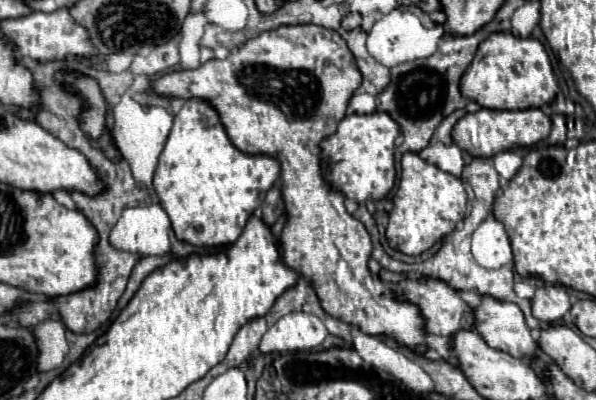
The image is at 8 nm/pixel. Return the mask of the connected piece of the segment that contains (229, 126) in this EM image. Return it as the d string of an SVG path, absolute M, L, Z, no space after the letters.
M298 24L298 26L280 26L276 30L270 30L270 32L262 32L258 38L250 38L250 42L246 42L244 46L240 48L234 48L230 52L228 58L224 60L210 60L206 64L202 64L200 68L196 70L182 70L182 72L170 72L166 76L162 76L160 80L156 80L152 84L154 92L158 94L164 94L164 96L176 96L176 98L190 98L190 94L194 98L204 98L208 100L220 114L220 120L232 140L232 144L246 152L246 154L270 154L270 156L276 156L280 160L280 166L282 166L282 198L284 198L284 204L286 204L286 212L288 212L288 222L280 234L280 248L282 248L282 256L284 256L284 262L294 268L298 274L302 276L308 276L312 280L312 286L320 298L320 304L322 308L334 316L334 318L340 318L352 326L356 326L360 332L364 334L372 334L372 336L378 336L378 334L384 334L384 336L390 336L394 338L396 342L408 346L408 348L414 348L416 352L424 354L428 350L426 342L424 342L424 318L420 314L420 310L410 304L410 302L400 302L394 298L394 292L390 288L386 288L380 280L376 280L370 270L368 270L368 258L370 258L370 252L372 252L372 242L370 242L370 236L364 228L364 224L360 220L356 220L354 216L350 216L344 208L344 194L340 190L336 190L330 182L326 182L326 178L322 176L322 166L320 166L320 142L334 134L338 122L344 118L346 114L346 108L350 104L350 98L354 96L356 88L362 84L362 74L358 74L358 66L354 66L354 54L350 54L350 48L346 46L346 40L336 32L336 30L330 30L330 28L322 28L322 26L316 26L316 24Z

